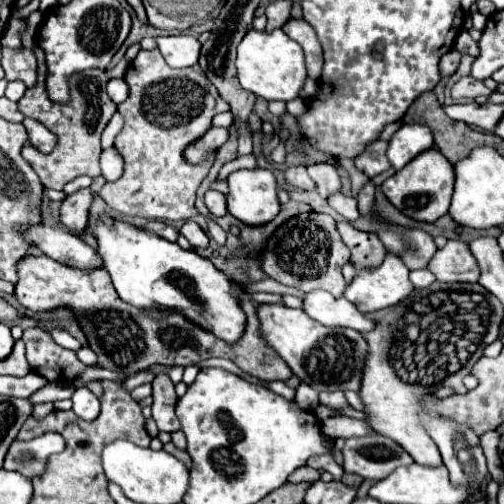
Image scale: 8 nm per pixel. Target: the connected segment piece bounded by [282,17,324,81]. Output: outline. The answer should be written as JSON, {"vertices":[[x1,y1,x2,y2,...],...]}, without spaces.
{"vertices":[[288,19,288,25,282,27,282,31,294,39,296,43,300,43,300,47,304,49,304,57,306,57,306,73,310,79,318,81,320,79,320,67,324,65,322,59,322,49,318,43,318,37,314,33,314,29,304,21,304,19]]}

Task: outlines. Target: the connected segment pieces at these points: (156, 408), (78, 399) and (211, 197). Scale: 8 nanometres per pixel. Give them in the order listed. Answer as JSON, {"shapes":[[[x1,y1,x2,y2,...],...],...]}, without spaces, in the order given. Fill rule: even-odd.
{"shapes":[[[158,373,156,379,152,381,152,417,158,425,158,431,166,431,166,433,174,433,180,431,180,421,176,419,174,413,174,405,176,405,176,393,174,393,174,383,168,379,168,375]],[[80,385,80,387,76,389,76,393,74,393,74,397,72,397,72,403,74,403,72,411,74,411,80,419,84,419,84,421,92,421,92,419,96,419,98,413,100,413,100,401,98,401,98,397,96,397,90,389,86,389,84,385]],[[206,191,204,205,208,207,212,217,224,217,226,215,226,197,216,191]]]}

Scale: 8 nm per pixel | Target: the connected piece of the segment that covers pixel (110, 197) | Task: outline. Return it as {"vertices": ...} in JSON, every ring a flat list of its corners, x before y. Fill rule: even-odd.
{"vertices":[[158,49,140,51,130,63,124,81,130,87,130,95,118,105,124,127,114,141,114,147,118,147,124,157,124,175,114,183,106,183,98,195,124,215,160,221,190,219,196,215,196,189,208,175,218,149,198,165,188,163,184,151,212,127,212,117,228,111,230,105,220,97,218,89,204,77,198,65,172,69,166,65,164,57,160,57]]}

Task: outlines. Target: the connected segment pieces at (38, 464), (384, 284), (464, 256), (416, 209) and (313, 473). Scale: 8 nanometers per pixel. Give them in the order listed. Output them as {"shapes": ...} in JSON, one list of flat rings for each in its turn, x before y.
{"shapes":[[[44,433,30,441,14,439,6,453,4,469,18,471,28,479,44,475,48,457,54,453,54,441,64,441,64,437,60,433]],[[388,253,382,265,374,269,360,269,346,287,344,297,362,313,392,307,414,291,408,273,410,271,404,261,398,255]],[[448,239,448,243,434,253,428,269,444,283,476,283,480,269,466,243]],[[430,149,430,153,422,153,394,177,386,179,382,183,382,193,404,215,416,221,434,223,438,217,448,213,448,205,452,199,452,163,448,163,448,159,438,149]],[[300,467,296,469,296,473,292,473,292,477,288,479,290,483,302,483,302,481,318,481,320,479,320,473,312,467]]]}

